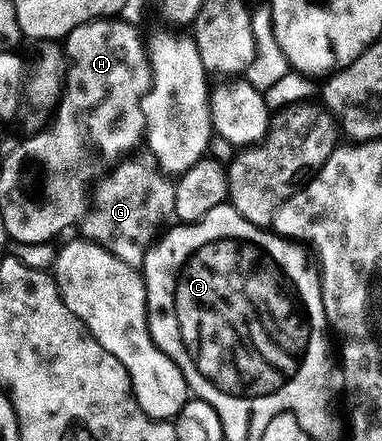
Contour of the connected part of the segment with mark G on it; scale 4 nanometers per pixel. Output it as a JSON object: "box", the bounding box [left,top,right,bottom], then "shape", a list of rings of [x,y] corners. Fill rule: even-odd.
{"box":[80,153,175,269],"shape":[[[143,153],[139,159],[133,159],[121,162],[124,164],[108,179],[97,184],[92,195],[92,210],[82,220],[80,230],[90,242],[99,243],[105,251],[111,251],[117,259],[138,269],[160,232],[175,218],[174,183],[171,176],[160,170],[153,155]]]}

